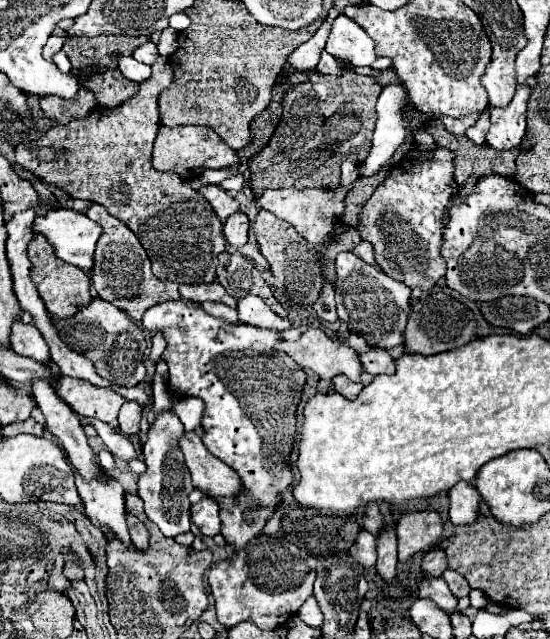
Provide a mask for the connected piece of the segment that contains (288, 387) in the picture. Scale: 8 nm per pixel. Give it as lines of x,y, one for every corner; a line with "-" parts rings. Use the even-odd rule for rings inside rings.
169,300
155,304
145,312
141,324
151,336
161,332
167,342
167,348
161,354
161,360
165,360
169,366
167,386
179,398
193,396
205,402
201,418
201,428
205,430
205,434
201,436
203,444
213,456
217,456
239,474
243,492
233,498
215,498
221,508
221,534
225,536
227,544
233,544
235,550
239,550
251,538
263,532
269,514
281,504
281,494
295,480
289,468
289,458
297,432
297,406
301,402
307,374
287,354
281,354
273,348
281,340
281,332
251,328
249,324
225,322
207,314
201,304
189,300
-
241,402
247,402
247,412
243,410

